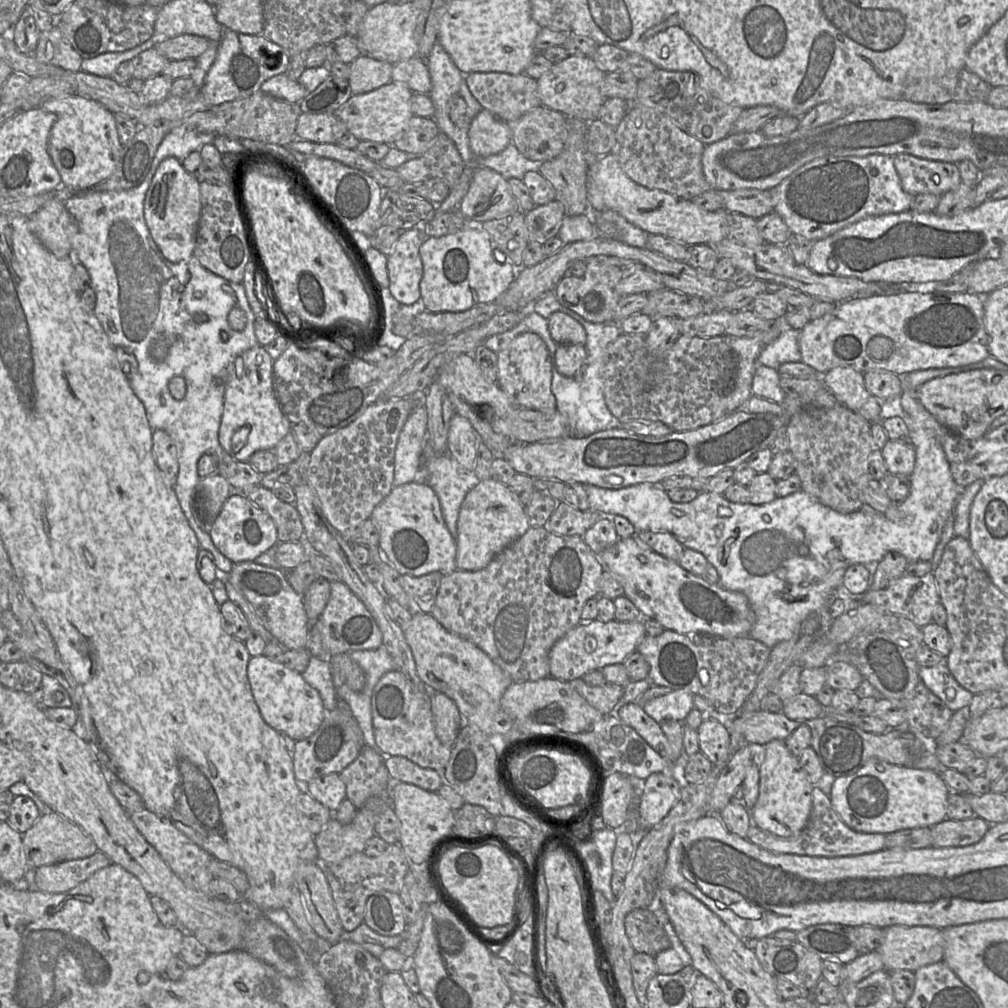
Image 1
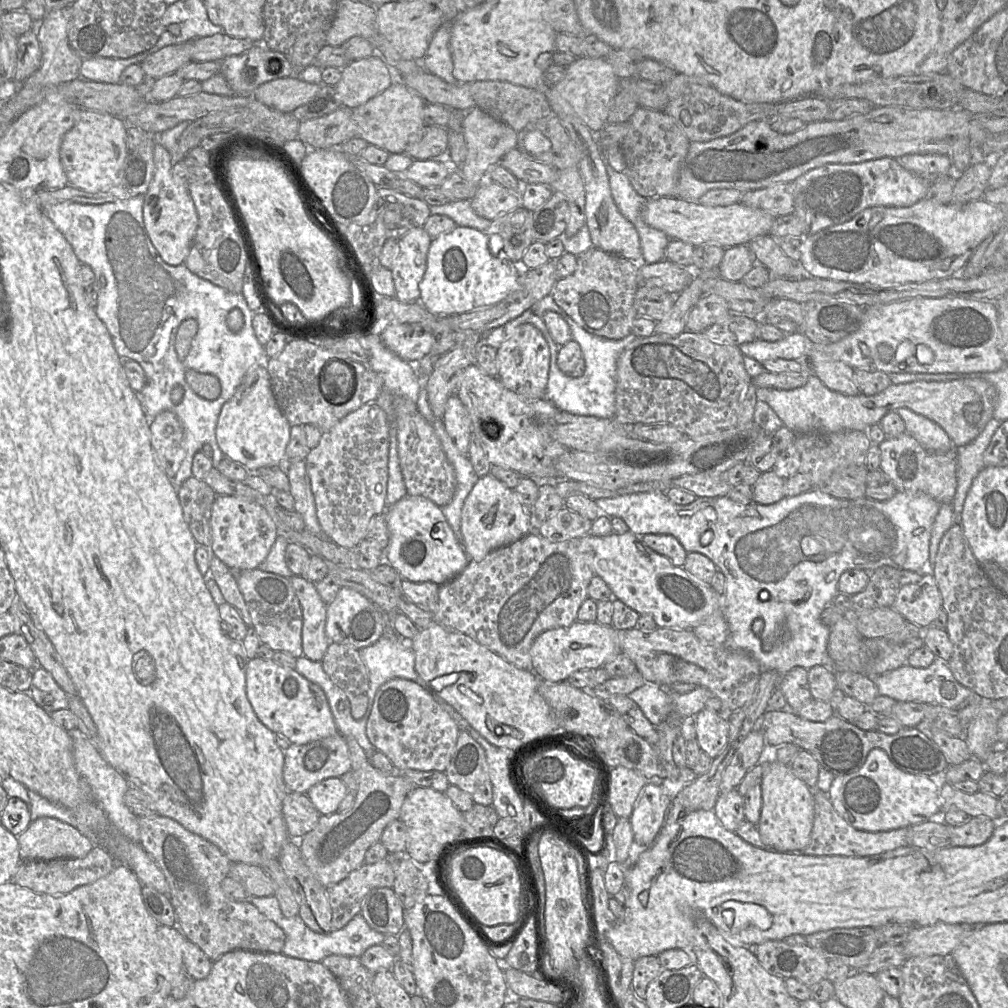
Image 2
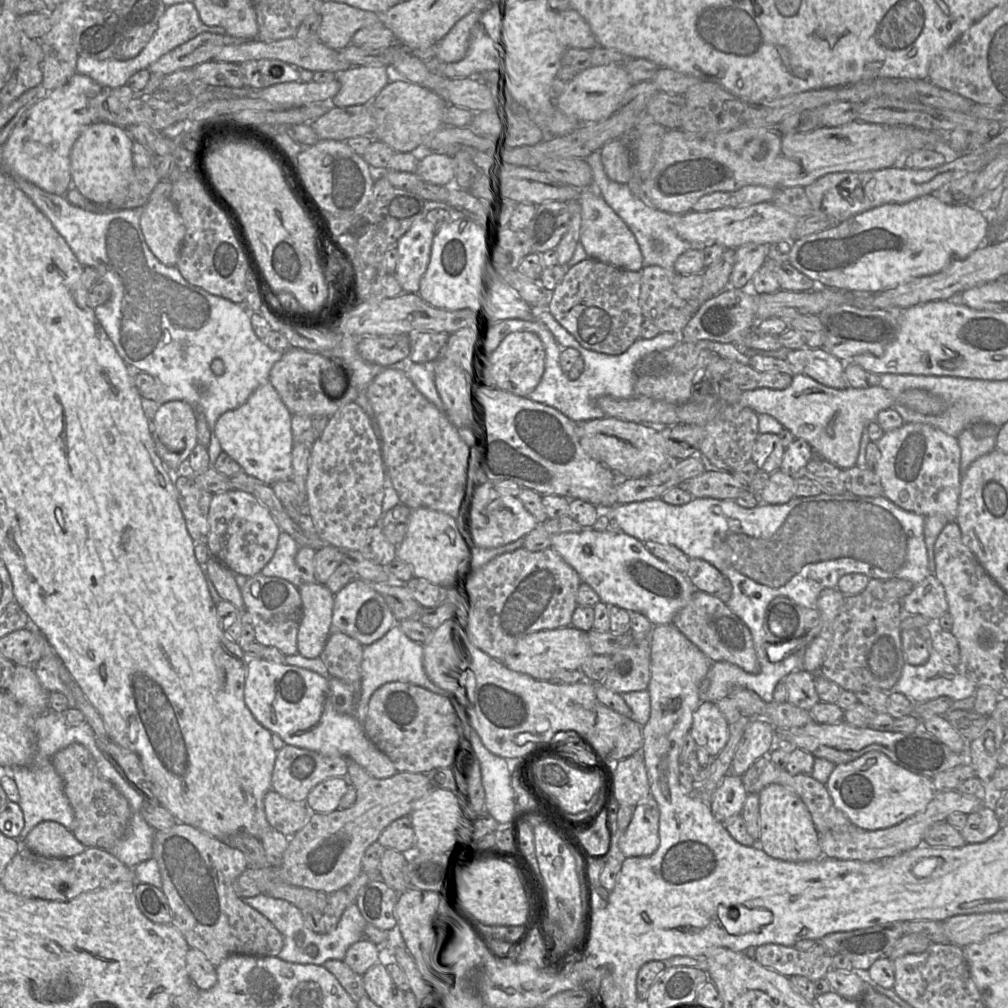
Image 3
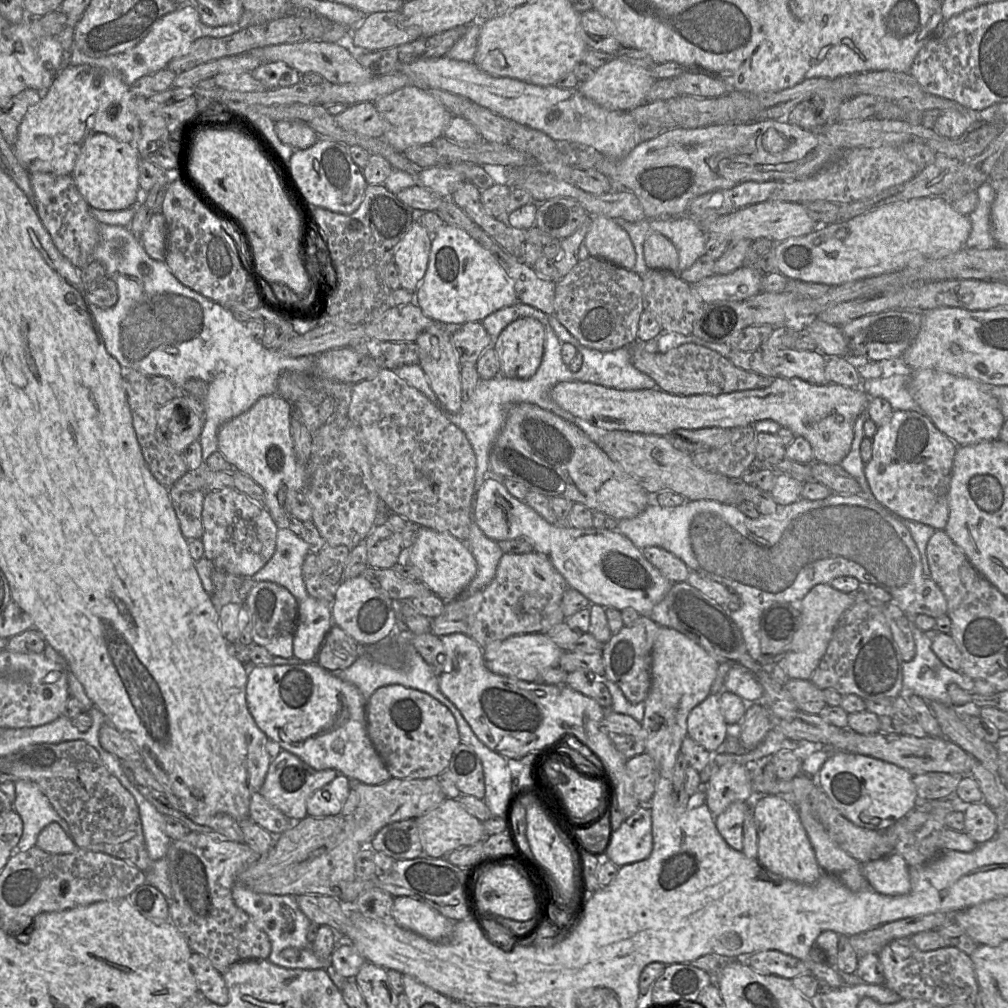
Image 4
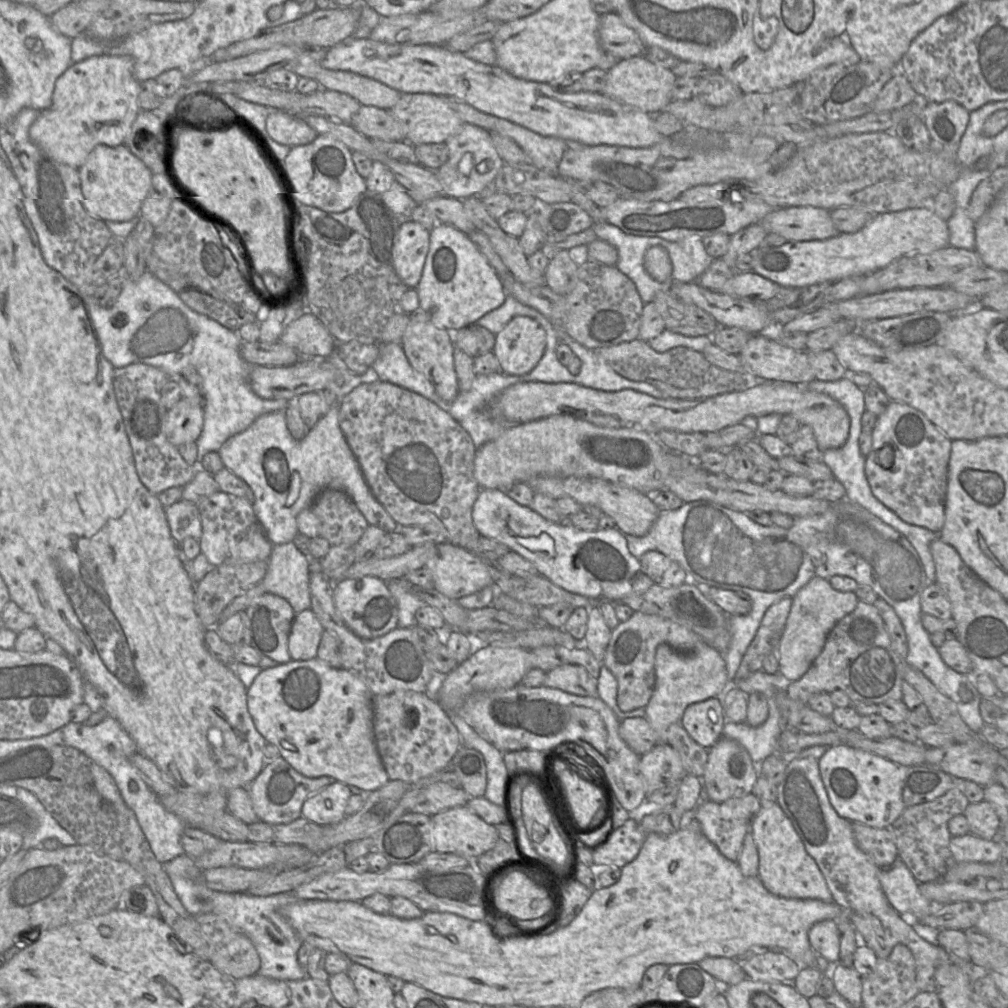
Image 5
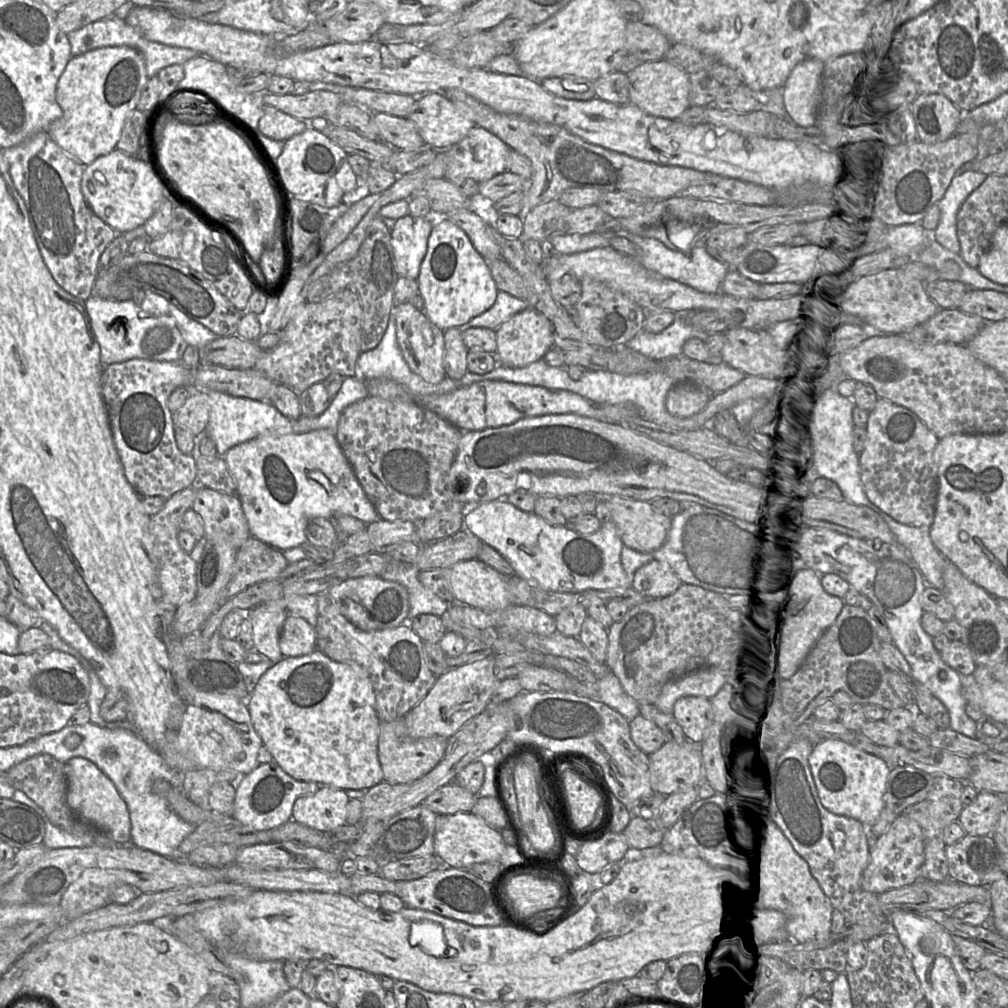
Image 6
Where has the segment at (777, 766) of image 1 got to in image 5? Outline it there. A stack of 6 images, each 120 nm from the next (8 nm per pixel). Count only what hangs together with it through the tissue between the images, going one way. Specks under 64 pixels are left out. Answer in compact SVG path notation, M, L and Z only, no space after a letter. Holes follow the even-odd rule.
M778 803L762 807L751 823L751 832L759 855L758 877L764 887L773 895L787 899L814 899L832 903L833 898L827 883L815 860L807 853L804 843L791 820Z

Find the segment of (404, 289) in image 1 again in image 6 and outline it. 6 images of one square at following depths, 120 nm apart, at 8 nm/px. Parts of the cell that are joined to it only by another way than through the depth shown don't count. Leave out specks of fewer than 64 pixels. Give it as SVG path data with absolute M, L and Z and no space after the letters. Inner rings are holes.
M409 214L391 222L391 245L399 277L417 280L432 228L432 220Z

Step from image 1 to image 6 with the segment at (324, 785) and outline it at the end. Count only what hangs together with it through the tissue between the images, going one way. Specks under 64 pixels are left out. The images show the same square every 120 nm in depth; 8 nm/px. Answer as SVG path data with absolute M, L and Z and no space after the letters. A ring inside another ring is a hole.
M321 786L314 794L299 797L292 811L292 819L300 824L318 831L331 831L347 823L347 792L342 789Z

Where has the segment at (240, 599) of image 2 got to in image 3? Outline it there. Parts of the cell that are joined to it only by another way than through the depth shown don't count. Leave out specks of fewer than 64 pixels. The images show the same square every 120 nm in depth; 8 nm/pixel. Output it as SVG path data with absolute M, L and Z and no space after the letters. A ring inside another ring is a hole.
M212 557L207 561L206 569L220 597L224 601L232 603L238 609L245 610L241 588L235 581L234 573Z

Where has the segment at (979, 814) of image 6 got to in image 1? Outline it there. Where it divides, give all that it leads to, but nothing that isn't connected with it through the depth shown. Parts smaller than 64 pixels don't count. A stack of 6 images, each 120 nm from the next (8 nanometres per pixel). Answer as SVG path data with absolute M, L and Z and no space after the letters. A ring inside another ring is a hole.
M978 816L965 820L945 819L931 827L931 847L963 847L976 844L990 827L991 824Z

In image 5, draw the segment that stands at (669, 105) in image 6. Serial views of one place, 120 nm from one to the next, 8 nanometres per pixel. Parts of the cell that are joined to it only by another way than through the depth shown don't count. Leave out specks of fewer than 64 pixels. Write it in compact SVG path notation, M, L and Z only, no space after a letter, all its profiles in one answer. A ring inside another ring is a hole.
M640 55L621 59L611 68L607 72L606 85L601 93L645 113L656 115L672 100L671 91L675 79L676 76L671 70L655 65Z

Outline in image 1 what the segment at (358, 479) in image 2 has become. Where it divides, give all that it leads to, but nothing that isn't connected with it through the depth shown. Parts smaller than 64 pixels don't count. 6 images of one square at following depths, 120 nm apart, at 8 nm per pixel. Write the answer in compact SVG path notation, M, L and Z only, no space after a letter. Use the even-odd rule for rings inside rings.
M424 393L400 399L378 400L346 427L323 436L310 452L306 483L316 492L324 516L345 540L350 540L354 530L371 517L374 508L394 487L394 456L398 437L407 418L419 404L424 405Z

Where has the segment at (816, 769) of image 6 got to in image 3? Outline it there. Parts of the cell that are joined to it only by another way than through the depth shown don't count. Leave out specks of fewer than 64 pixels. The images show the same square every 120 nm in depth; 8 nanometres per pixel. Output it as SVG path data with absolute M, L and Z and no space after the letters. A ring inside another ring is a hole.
M878 751L836 765L825 786L835 807L864 830L895 826L924 810L936 794L931 778L906 770Z

